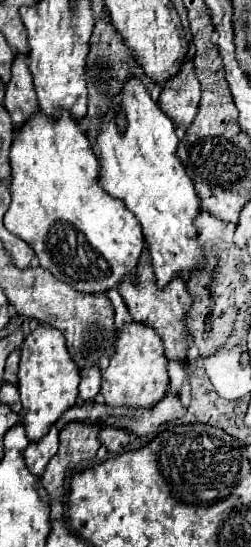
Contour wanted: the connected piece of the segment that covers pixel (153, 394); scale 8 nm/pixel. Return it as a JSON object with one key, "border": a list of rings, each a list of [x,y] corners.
{"border":[[[125,323],[117,331],[115,355],[109,367],[101,375],[101,395],[107,405],[129,405],[129,407],[149,407],[155,405],[167,391],[167,359],[163,353],[161,339],[145,323]]]}

